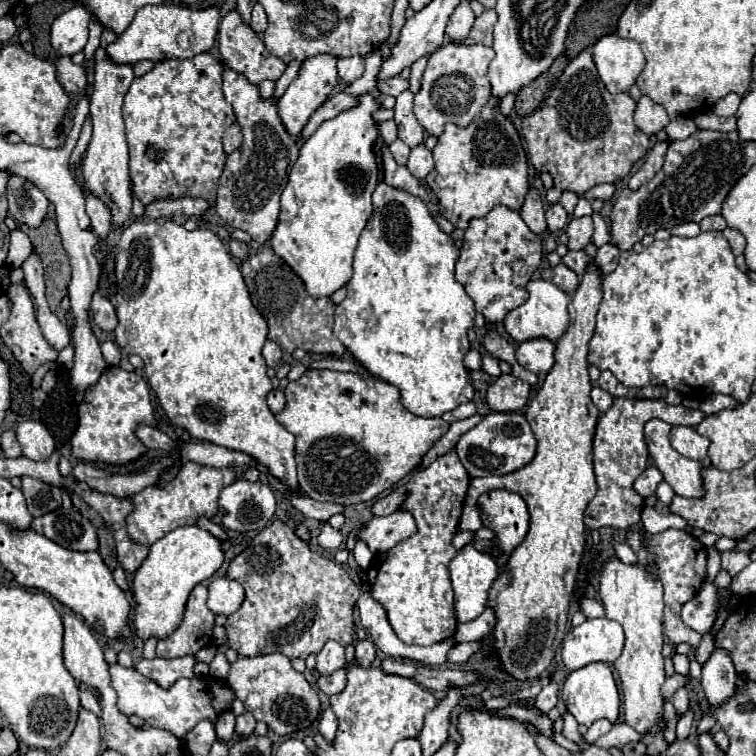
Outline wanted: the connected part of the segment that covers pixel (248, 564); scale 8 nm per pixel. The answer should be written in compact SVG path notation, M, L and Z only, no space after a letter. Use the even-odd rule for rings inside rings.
M272 520L264 530L260 530L252 542L240 552L228 566L226 576L244 586L246 598L242 608L226 618L228 646L240 656L260 656L280 652L294 658L306 658L308 654L318 654L326 640L336 640L342 646L348 646L354 636L354 604L360 596L360 586L352 580L348 570L332 560L322 558L312 552L306 542L302 542L294 530L282 522Z

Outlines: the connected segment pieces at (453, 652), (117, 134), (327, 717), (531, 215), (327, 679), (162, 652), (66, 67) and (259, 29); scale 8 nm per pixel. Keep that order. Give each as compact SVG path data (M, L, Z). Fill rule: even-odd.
M458 642L448 652L448 662L452 664L464 664L472 654L480 650L480 642Z
M98 46L94 52L94 92L90 100L90 116L94 122L92 140L84 154L84 180L90 192L96 192L112 212L114 224L122 226L132 210L132 192L130 192L130 170L128 170L128 146L124 136L122 120L122 100L134 80L130 64L116 64L110 60L106 50Z
M324 708L320 718L318 718L318 730L326 740L334 740L336 736L336 728L338 728L338 720L332 712L332 708Z
M530 190L522 208L520 208L522 220L528 224L528 228L534 234L544 234L548 232L546 228L546 218L544 218L544 202L536 190Z
M336 670L334 674L324 674L316 680L318 688L326 694L326 696L334 696L336 692L344 690L344 680L346 680L346 670Z
M198 584L190 592L180 626L168 638L158 640L156 656L176 658L188 652L196 654L198 646L204 646L206 642L210 642L216 616L206 608L206 598L208 598L206 584Z
M62 56L58 62L56 62L56 68L58 68L58 80L60 84L64 86L66 92L72 92L72 94L82 94L88 80L86 80L86 74L84 74L84 68L70 62L68 56Z
M256 4L254 8L252 8L252 20L250 20L250 28L256 32L256 34L262 34L264 30L266 30L266 12L264 12L264 8L260 6L260 4Z

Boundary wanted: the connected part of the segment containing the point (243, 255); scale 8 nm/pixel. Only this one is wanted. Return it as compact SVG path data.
M230 240L230 254L236 260L246 260L248 254L250 254L250 248L248 248L248 244L244 244L240 240Z

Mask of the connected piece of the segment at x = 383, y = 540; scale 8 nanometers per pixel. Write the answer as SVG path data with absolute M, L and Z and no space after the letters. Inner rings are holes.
M396 510L388 516L374 516L364 526L360 538L374 554L378 554L408 540L412 534L416 534L414 516L408 510Z

